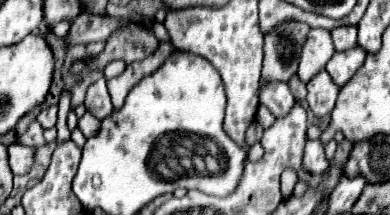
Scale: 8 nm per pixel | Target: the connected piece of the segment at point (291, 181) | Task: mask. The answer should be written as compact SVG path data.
M284 170L284 172L282 172L282 196L284 196L284 198L292 196L296 182L298 182L298 176L296 176L294 170Z

